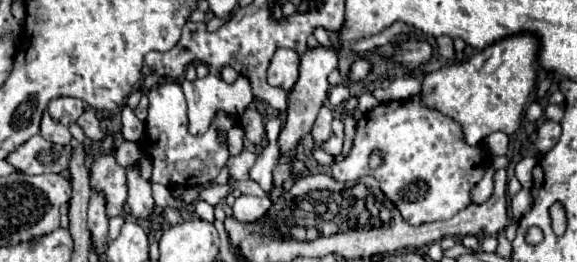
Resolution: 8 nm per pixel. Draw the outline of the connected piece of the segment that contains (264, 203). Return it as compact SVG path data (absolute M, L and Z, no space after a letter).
M240 196L236 198L232 210L234 216L242 222L254 222L260 216L266 214L266 210L270 208L270 198L256 198L256 196Z

